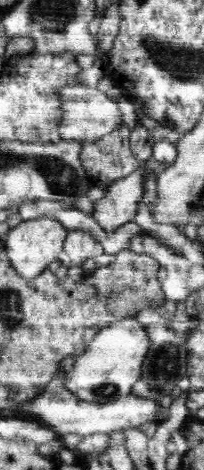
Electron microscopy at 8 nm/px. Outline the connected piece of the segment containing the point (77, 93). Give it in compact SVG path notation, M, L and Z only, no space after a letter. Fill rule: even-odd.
M88 85L68 87L65 90L65 109L66 118L60 138L85 139L90 146L104 135L112 135L116 129L122 129L126 125L116 94L100 91L96 87Z

